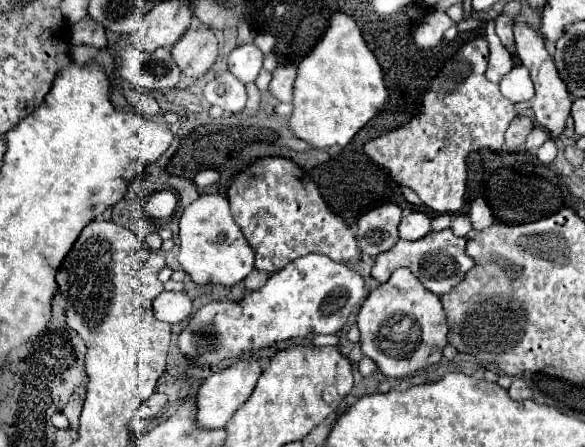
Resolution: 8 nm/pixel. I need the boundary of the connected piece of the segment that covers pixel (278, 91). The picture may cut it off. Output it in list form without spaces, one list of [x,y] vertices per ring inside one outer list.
[[[280,65],[272,73],[270,81],[270,93],[282,101],[282,103],[292,103],[294,97],[294,79],[296,79],[296,67],[294,65]]]

